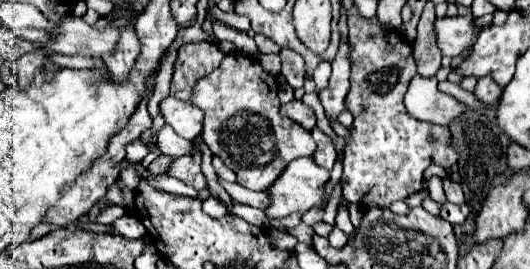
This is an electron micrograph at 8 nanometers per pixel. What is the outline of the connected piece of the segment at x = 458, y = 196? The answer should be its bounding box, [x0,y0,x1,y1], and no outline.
[443,178,465,204]

